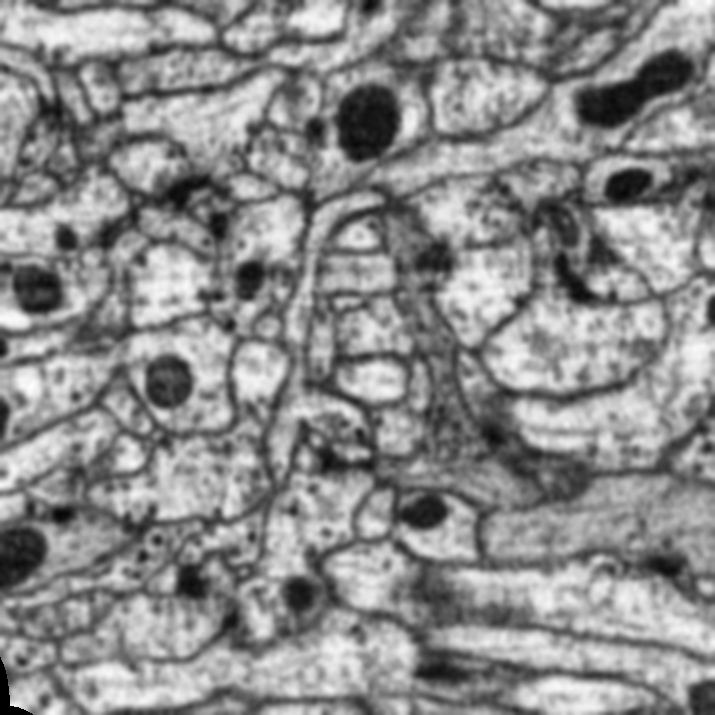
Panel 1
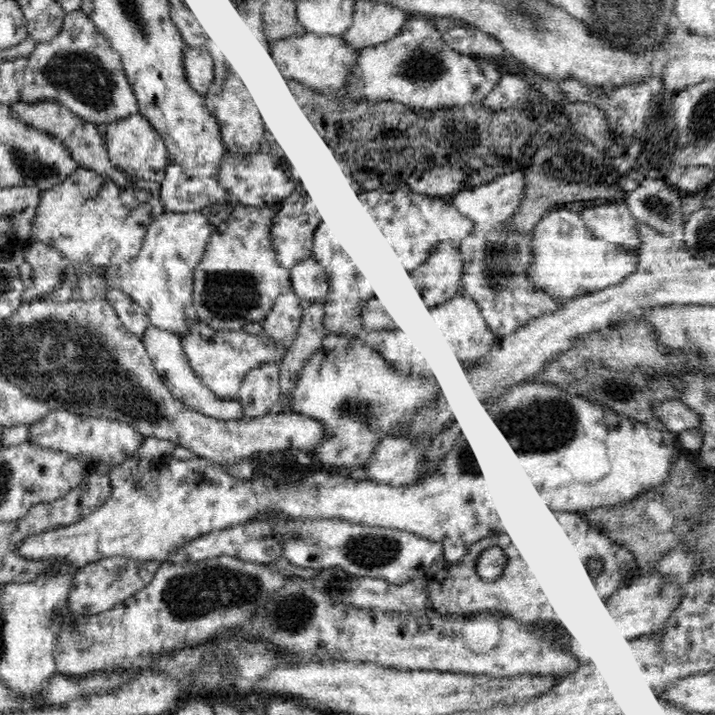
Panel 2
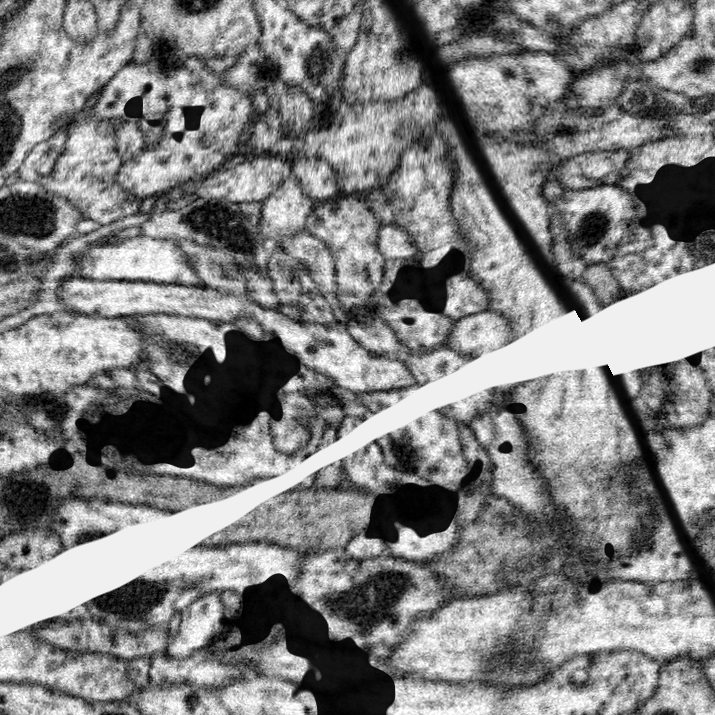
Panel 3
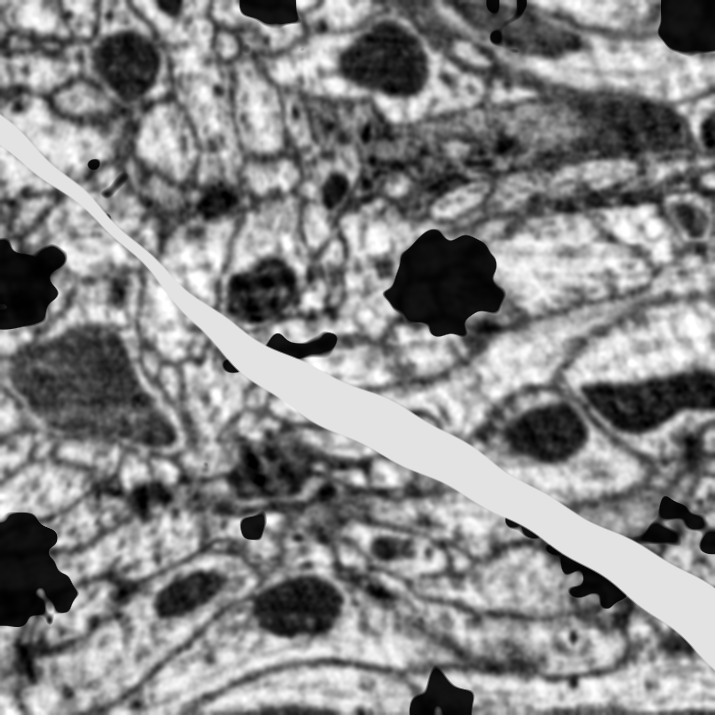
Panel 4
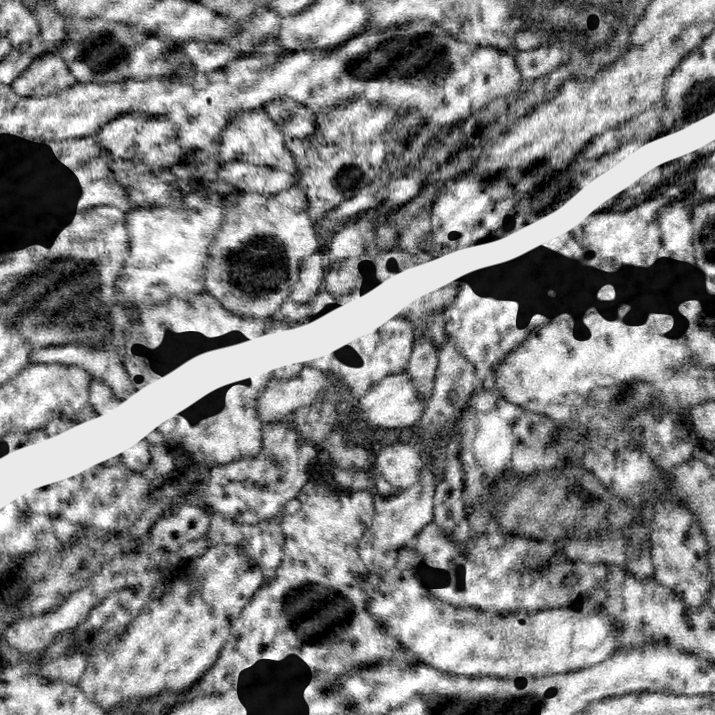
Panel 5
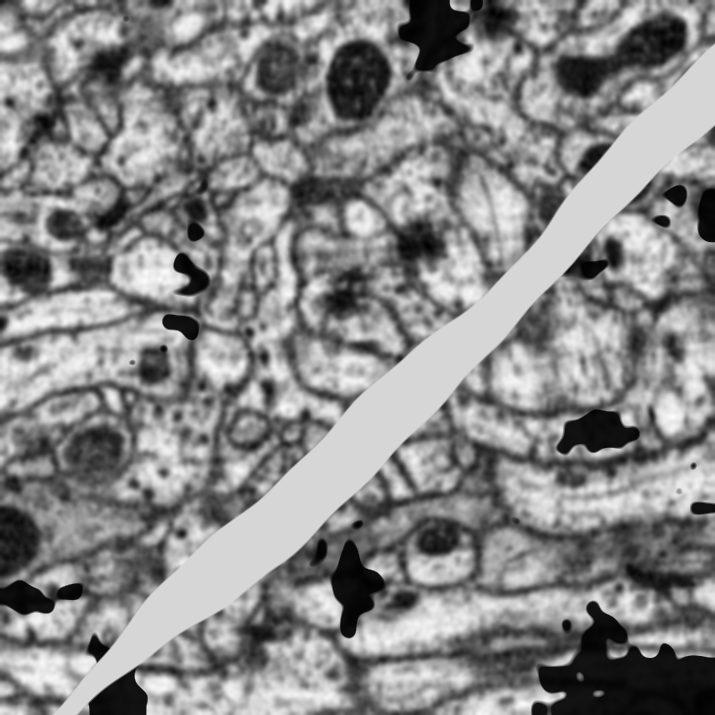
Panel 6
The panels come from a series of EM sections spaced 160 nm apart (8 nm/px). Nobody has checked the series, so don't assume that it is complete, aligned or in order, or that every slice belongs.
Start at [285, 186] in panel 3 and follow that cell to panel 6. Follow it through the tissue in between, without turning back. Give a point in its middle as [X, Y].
[252, 218]

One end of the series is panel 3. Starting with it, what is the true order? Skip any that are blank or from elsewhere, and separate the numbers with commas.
3, 6, 1, 5, 4, 2

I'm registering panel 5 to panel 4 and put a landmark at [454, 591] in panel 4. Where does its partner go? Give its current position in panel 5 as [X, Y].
[465, 600]

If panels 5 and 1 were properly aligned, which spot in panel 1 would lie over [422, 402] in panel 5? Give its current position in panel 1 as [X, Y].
[423, 377]

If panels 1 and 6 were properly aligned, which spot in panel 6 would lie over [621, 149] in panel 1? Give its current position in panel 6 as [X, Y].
[594, 125]

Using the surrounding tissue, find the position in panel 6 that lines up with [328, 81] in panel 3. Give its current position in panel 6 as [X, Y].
[290, 82]

